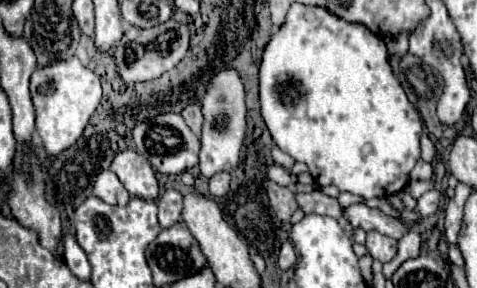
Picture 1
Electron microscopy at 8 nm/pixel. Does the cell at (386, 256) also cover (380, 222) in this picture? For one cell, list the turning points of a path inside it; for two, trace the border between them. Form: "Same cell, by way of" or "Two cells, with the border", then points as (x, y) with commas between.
Two cells, with the border (367, 233), (371, 231), (376, 231), (380, 234), (385, 234), (387, 237), (393, 238), (395, 241), (398, 241)

